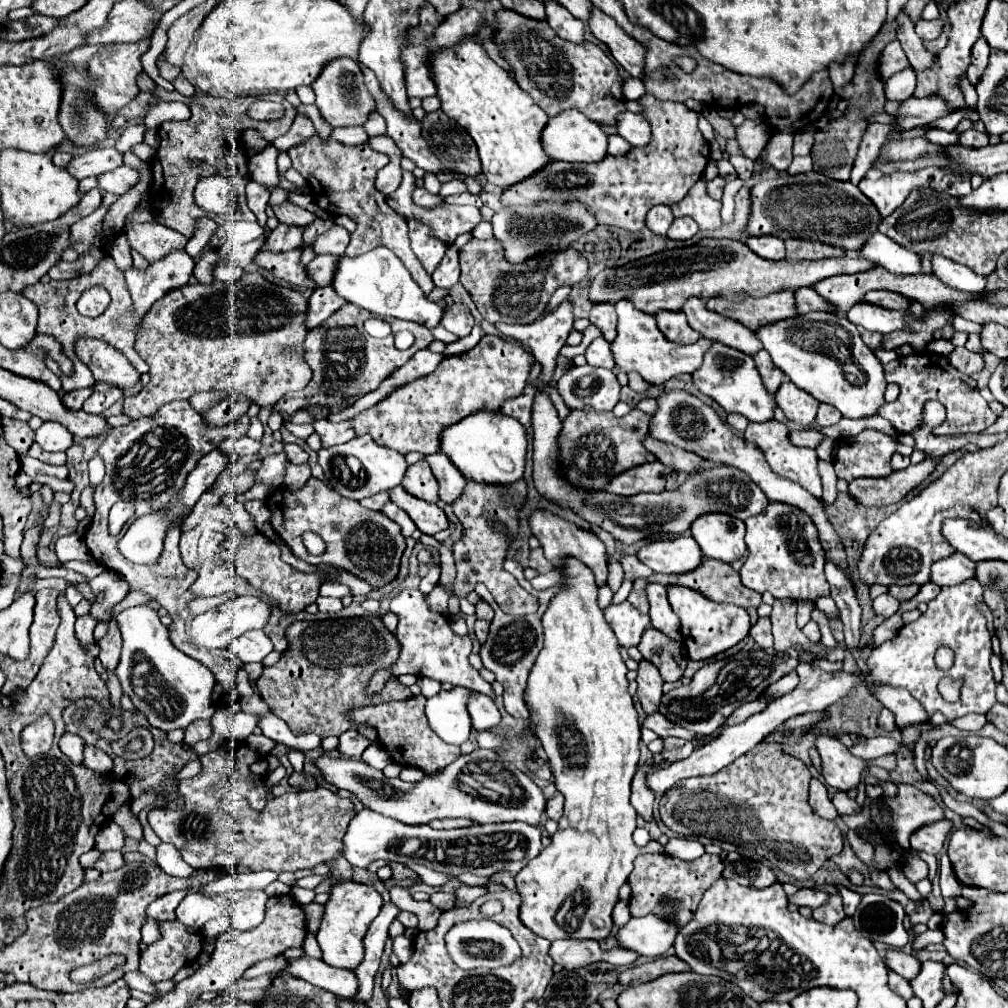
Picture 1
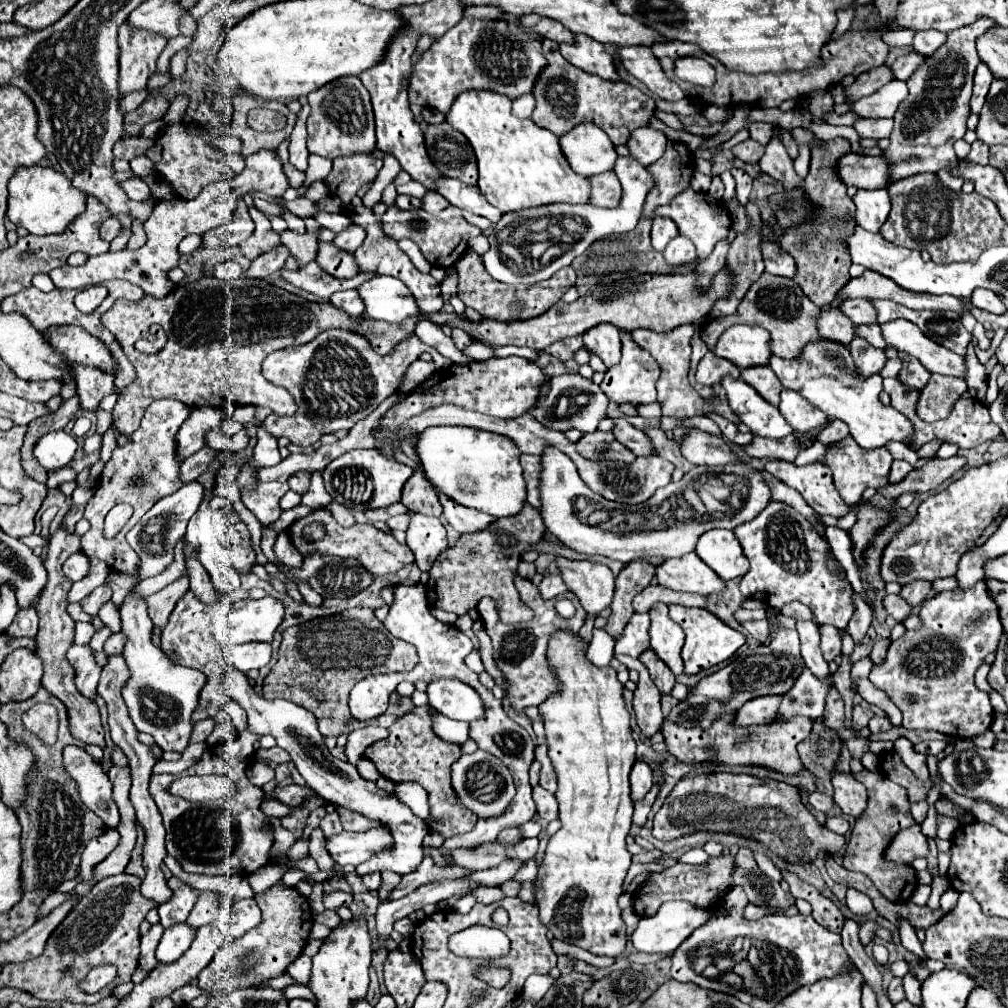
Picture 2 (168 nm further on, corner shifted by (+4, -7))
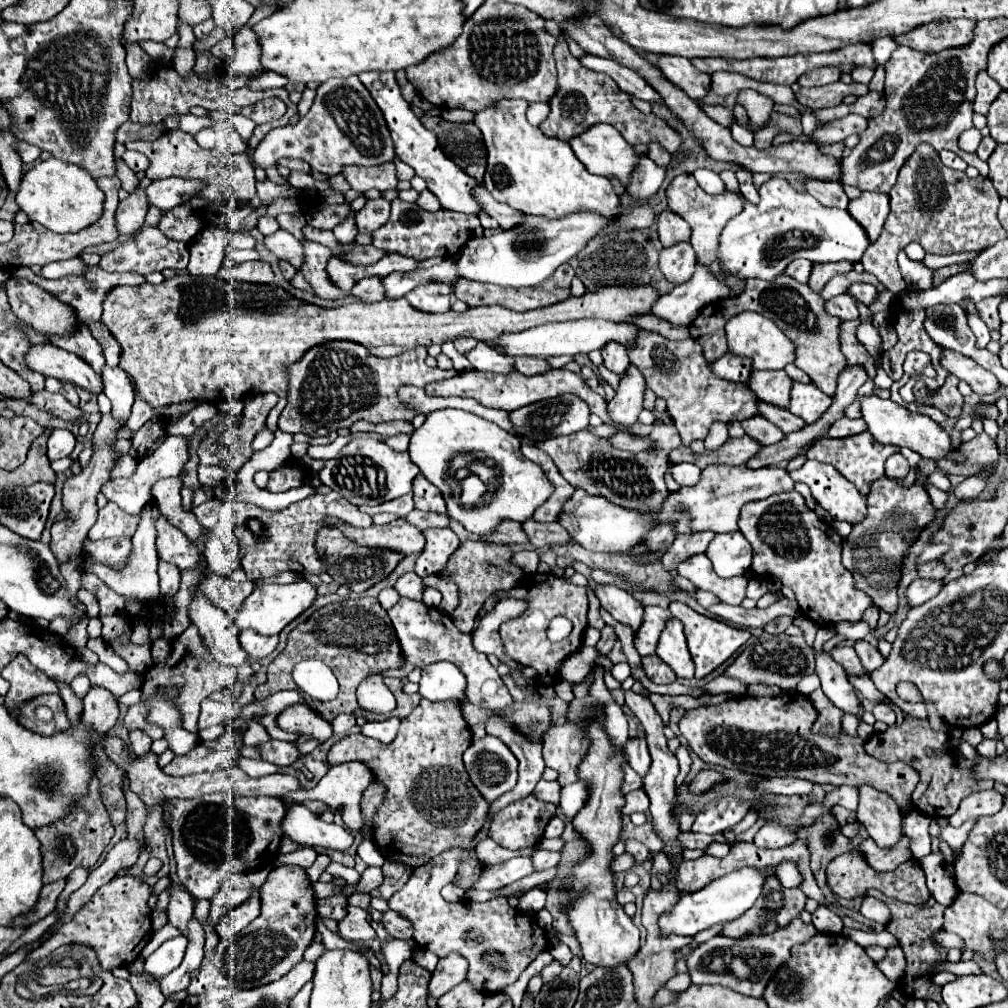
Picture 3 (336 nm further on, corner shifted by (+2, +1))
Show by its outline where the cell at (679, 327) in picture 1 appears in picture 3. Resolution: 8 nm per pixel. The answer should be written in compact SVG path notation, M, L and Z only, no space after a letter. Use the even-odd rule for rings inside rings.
M639 330L635 342L627 348L627 354L629 360L643 372L647 388L651 388L659 398L667 400L667 412L671 414L675 428L679 430L683 446L689 446L693 440L703 440L715 420L741 422L757 414L755 394L751 394L749 386L739 382L715 380L715 374L711 374L701 346L695 340L673 342L655 332Z

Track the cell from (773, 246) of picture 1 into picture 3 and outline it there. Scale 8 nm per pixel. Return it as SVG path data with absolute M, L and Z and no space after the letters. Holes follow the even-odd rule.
M793 260L787 268L785 268L785 274L787 276L791 276L791 278L795 278L797 282L803 282L803 284L807 284L807 280L809 280L809 272L811 272L811 262L807 262L807 260Z

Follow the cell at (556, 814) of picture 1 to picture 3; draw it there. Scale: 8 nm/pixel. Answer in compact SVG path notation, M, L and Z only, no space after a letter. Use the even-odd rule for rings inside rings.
M539 780L535 790L533 790L533 796L543 800L543 802L551 802L551 804L559 804L559 790L561 786L557 782L547 782L547 780Z

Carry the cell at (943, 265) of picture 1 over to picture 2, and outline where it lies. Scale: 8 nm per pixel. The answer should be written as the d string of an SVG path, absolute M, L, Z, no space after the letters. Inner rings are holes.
M977 288L973 292L973 306L979 306L983 310L989 310L993 314L1003 314L1007 308L1005 304L999 300L999 296L991 290L985 290L985 288Z

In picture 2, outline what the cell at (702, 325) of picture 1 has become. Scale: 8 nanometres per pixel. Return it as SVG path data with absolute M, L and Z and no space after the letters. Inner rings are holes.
M731 326L719 338L715 354L731 360L739 368L767 366L773 356L769 350L769 332L759 326Z

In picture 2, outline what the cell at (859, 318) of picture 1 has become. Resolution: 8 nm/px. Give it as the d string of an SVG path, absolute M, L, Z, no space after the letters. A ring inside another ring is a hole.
M893 320L881 326L889 346L915 356L931 374L965 378L965 360L945 346L929 340L909 320Z

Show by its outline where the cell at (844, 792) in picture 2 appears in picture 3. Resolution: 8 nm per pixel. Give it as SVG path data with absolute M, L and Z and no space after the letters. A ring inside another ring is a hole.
M859 786L859 806L857 806L857 820L867 828L869 836L877 842L877 846L891 846L903 834L901 830L901 812L895 806L893 798L887 794L871 788Z

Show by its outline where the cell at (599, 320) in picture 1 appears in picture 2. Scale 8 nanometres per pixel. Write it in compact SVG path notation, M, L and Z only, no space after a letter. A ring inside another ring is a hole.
M599 324L591 328L587 334L583 334L583 344L583 348L597 354L607 368L621 360L621 338L615 326Z

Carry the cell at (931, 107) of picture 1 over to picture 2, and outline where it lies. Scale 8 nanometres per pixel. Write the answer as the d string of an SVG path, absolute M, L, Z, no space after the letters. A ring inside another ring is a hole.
M861 118L861 120L857 120L853 124L853 128L857 130L857 134L861 138L875 138L875 140L879 140L879 138L887 138L891 134L893 120L891 118L883 118L883 120L881 118L877 118L877 120Z

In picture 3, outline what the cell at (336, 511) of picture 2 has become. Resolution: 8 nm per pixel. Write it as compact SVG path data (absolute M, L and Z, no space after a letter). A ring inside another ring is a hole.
M313 494L297 504L291 504L283 512L265 512L255 504L233 504L235 518L235 536L241 544L241 566L247 578L271 578L275 572L293 570L299 574L319 574L325 570L317 552L315 552L315 534L323 526L325 516L341 518L347 524L367 528L373 524L371 516L351 506L341 494Z

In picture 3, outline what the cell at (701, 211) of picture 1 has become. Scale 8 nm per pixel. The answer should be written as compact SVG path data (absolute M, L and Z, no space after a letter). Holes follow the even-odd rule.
M679 174L673 178L673 182L667 186L667 202L669 202L669 210L673 210L675 214L679 214L689 226L691 226L691 246L695 248L697 254L697 262L705 264L705 266L713 266L713 262L717 260L717 250L719 250L719 236L723 232L723 226L739 214L739 210L743 210L743 202L737 194L707 194L691 174Z

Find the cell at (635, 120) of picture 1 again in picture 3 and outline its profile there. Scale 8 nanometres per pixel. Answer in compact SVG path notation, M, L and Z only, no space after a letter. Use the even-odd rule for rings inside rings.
M649 142L647 144L647 148L649 148L649 152L647 152L647 156L655 162L655 164L659 164L659 166L663 166L663 164L669 164L669 152L665 150L665 154L663 154L663 146L659 144L659 142Z

